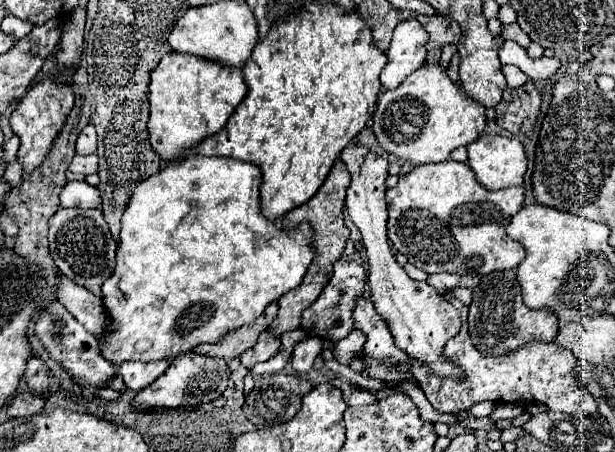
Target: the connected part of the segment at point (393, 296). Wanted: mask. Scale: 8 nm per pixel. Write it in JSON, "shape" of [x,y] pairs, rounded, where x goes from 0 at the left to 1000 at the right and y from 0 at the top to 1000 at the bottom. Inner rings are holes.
{"shape":[[[567,316],[561,334],[554,338],[554,352],[571,387],[571,405],[564,414],[564,467],[571,489],[587,511],[587,533],[597,546],[600,564],[600,635],[603,635],[603,662],[610,670],[613,692],[626,706],[633,728],[639,732],[646,768],[659,772],[665,790],[685,799],[720,838],[753,838],[750,812],[737,808],[737,799],[727,799],[720,790],[724,759],[740,746],[750,728],[746,688],[727,670],[711,639],[698,635],[694,626],[672,622],[655,591],[642,577],[633,533],[629,533],[629,449],[626,449],[626,396],[629,396],[629,369],[633,361],[603,338],[600,330]]]}

